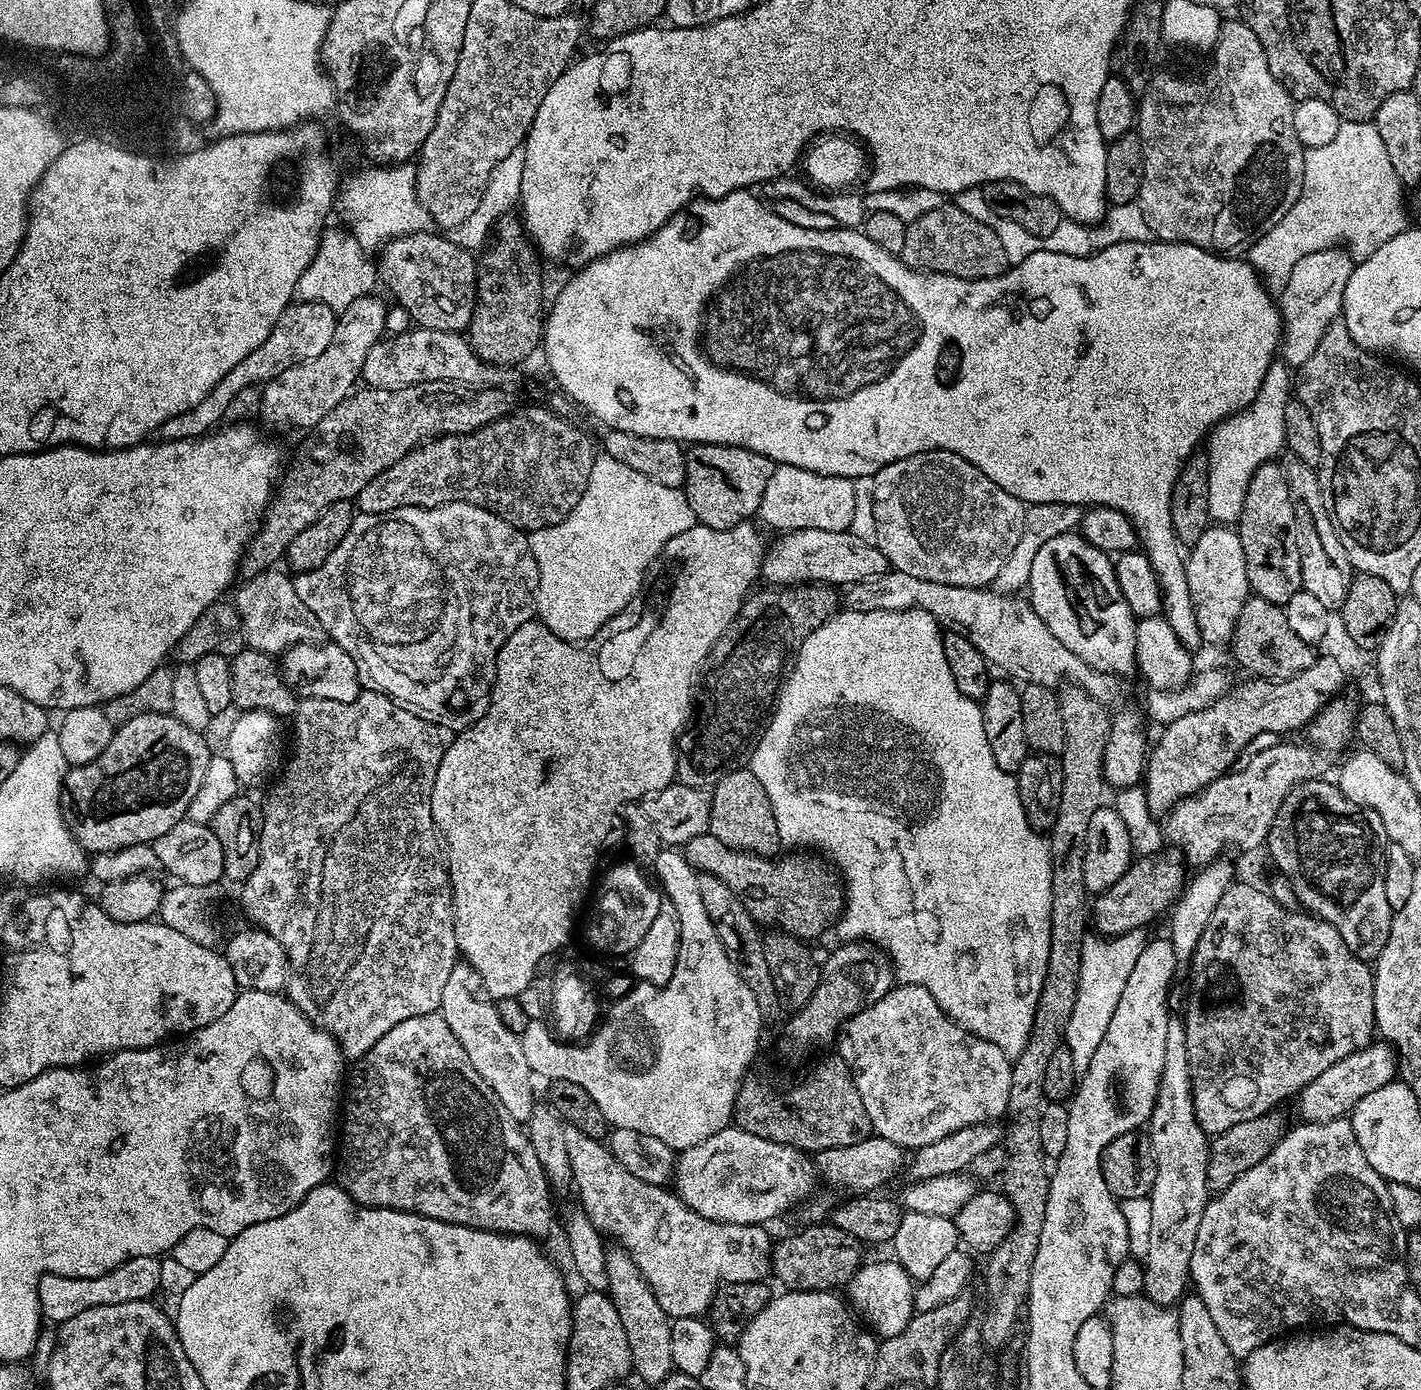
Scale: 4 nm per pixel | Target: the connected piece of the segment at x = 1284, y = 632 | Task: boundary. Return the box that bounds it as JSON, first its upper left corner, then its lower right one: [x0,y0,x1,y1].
[1230,594,1318,682]

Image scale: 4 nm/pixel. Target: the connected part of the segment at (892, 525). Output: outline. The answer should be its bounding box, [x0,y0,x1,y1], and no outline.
[872,448,1026,588]

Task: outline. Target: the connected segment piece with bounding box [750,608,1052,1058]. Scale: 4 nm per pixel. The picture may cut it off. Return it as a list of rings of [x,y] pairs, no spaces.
[[[912,608],[909,611],[860,611],[850,612],[847,610],[837,611],[829,616],[828,621],[822,626],[818,626],[808,637],[806,642],[802,642],[800,653],[796,655],[796,665],[788,673],[779,689],[778,699],[774,704],[774,711],[767,721],[763,736],[756,743],[756,749],[750,757],[750,767],[754,778],[762,782],[762,787],[766,790],[766,798],[770,798],[770,806],[774,806],[774,818],[778,822],[778,834],[780,835],[781,845],[788,846],[793,844],[793,849],[808,850],[804,848],[817,848],[817,853],[823,854],[834,865],[835,871],[842,877],[842,887],[844,889],[844,899],[846,901],[844,911],[838,920],[840,928],[840,940],[844,942],[867,942],[879,945],[888,954],[892,961],[893,969],[896,973],[897,981],[900,984],[913,984],[922,986],[930,990],[934,1002],[938,1002],[941,1010],[958,1026],[965,1028],[970,1034],[982,1038],[986,1042],[994,1042],[1010,1058],[1015,1058],[1022,1054],[1026,1042],[1030,1038],[1030,1030],[1034,1026],[1036,1017],[1036,1007],[1040,1001],[1040,995],[1044,989],[1044,979],[1048,969],[1048,955],[1050,954],[1050,910],[1052,909],[1052,887],[1050,878],[1052,877],[1052,851],[1048,848],[1047,839],[1036,829],[1030,826],[1026,818],[1026,810],[1022,806],[1022,798],[1018,790],[1018,782],[1013,773],[1002,770],[998,762],[994,762],[994,754],[990,754],[990,742],[986,742],[986,726],[982,718],[982,707],[977,701],[966,698],[962,690],[958,690],[958,682],[954,682],[954,674],[950,674],[950,666],[946,666],[946,654],[944,653],[944,638],[940,623],[926,610]]]

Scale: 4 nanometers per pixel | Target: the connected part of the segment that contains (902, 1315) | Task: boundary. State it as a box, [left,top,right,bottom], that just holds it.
[846,1259,914,1338]

